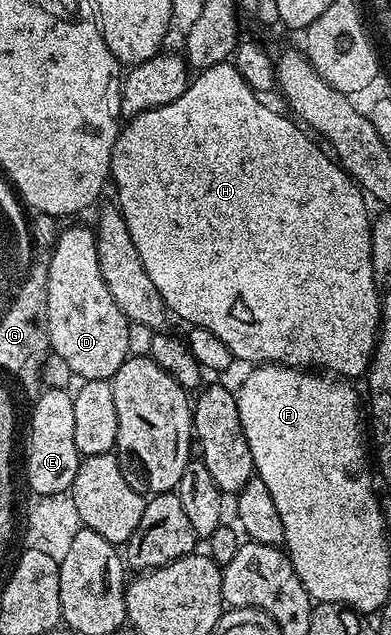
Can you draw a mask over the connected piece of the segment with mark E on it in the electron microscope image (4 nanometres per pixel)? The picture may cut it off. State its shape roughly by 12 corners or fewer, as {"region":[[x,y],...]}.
{"region":[[45,388],[27,425],[28,485],[67,493],[82,460],[74,403]]}

